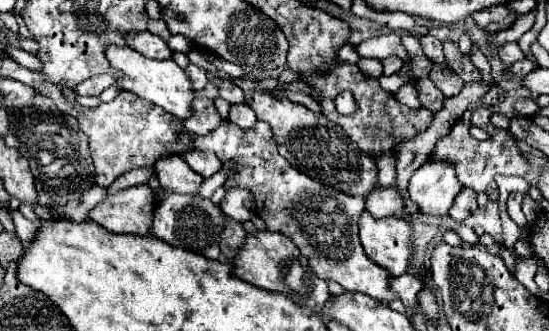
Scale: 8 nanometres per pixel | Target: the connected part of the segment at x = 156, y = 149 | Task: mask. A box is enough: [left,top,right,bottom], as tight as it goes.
[37,84,187,186]

